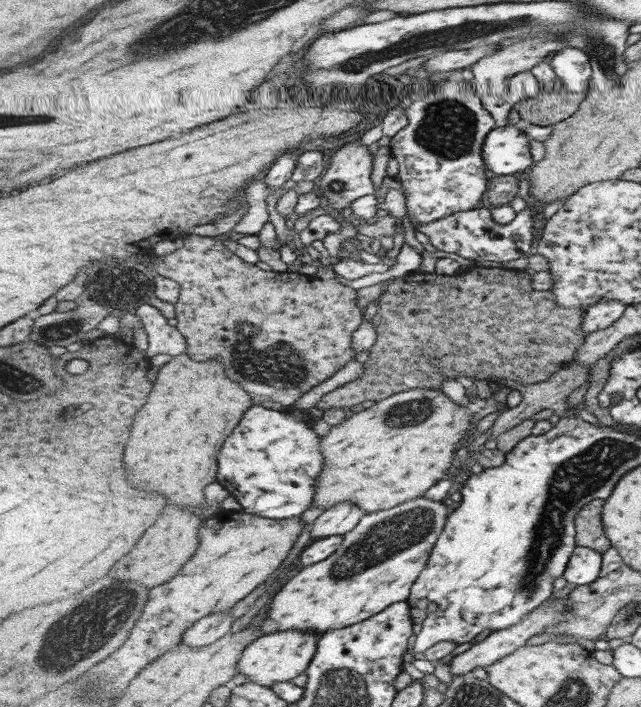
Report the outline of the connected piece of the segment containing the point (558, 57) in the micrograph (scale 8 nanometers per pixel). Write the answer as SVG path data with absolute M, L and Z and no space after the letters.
M566 46L550 60L550 65L571 92L585 92L593 83L594 70L590 56L580 48Z

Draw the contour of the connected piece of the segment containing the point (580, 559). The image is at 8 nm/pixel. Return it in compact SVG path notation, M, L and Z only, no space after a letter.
M584 546L572 552L564 578L571 584L583 586L595 582L602 571L602 553Z

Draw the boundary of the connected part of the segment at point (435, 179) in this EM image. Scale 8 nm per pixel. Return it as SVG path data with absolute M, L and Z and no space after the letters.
M443 81L433 94L417 100L407 107L408 123L391 138L389 148L400 166L397 181L405 185L407 213L410 222L429 224L453 213L476 209L487 192L488 168L484 161L484 144L488 134L497 127L495 117L484 107L475 83L467 81Z

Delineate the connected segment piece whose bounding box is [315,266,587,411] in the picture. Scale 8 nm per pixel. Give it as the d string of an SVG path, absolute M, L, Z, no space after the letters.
M474 266L471 269L469 269L464 275L460 275L458 277L453 276L447 276L447 275L441 275L437 274L436 272L433 273L423 273L420 271L412 272L411 274L406 274L405 276L400 276L399 278L392 278L393 282L386 286L385 292L379 296L379 298L376 301L377 304L377 316L373 316L371 318L371 321L373 322L373 326L375 326L375 330L377 330L377 336L379 337L379 342L375 344L375 349L371 351L371 354L369 354L368 359L363 363L363 366L365 366L365 372L357 378L357 380L351 380L351 382L347 382L347 384L343 384L343 386L339 386L339 388L335 388L335 390L332 390L323 396L321 396L321 400L315 404L315 407L318 409L321 409L322 411L326 409L333 409L333 408L349 408L350 406L356 405L356 404L365 404L365 401L374 401L379 402L380 400L385 400L387 397L395 396L398 392L405 392L407 389L412 388L426 388L426 389L440 389L441 384L445 384L445 379L449 378L450 376L445 376L445 362L451 362L451 367L454 371L459 373L460 375L464 374L465 377L476 377L481 378L486 381L495 382L497 384L500 384L496 382L496 380L514 380L518 383L525 385L535 384L537 382L541 382L544 380L547 380L550 376L553 376L553 373L556 373L557 371L560 371L563 367L565 367L568 363L572 362L573 358L576 358L576 354L578 353L578 350L587 341L586 338L586 332L581 332L581 326L582 324L585 324L585 317L587 317L587 309L586 308L561 308L560 304L557 304L557 300L555 300L556 294L553 292L553 290L548 291L541 291L541 288L537 288L537 280L533 280L533 275L527 274L523 269L522 270L514 270L514 269L504 269L503 267L479 267Z

